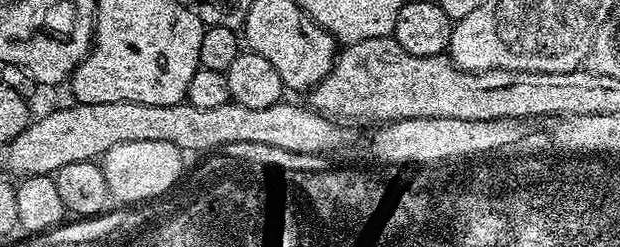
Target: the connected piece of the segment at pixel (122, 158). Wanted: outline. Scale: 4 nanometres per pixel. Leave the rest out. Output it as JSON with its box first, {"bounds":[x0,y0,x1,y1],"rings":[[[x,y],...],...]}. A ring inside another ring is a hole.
{"bounds":[100,142,183,206],"rings":[[[120,142],[106,151],[100,163],[104,176],[108,178],[110,195],[115,201],[123,200],[126,206],[139,202],[149,202],[157,195],[164,194],[183,179],[181,148],[172,146],[172,142]]]}

